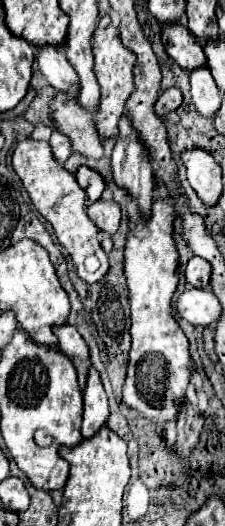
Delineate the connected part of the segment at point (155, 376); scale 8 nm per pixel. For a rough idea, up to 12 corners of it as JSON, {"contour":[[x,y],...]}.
{"contour":[[173,206],[127,234],[123,402],[165,428],[185,404],[189,340],[171,314]]}

